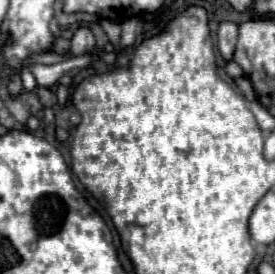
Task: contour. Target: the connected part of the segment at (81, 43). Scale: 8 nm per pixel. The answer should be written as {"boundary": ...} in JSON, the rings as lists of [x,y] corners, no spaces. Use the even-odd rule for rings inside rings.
{"boundary":[[[80,28],[76,30],[76,34],[72,36],[72,46],[70,46],[74,56],[84,56],[90,54],[94,50],[94,36],[88,28]]]}

